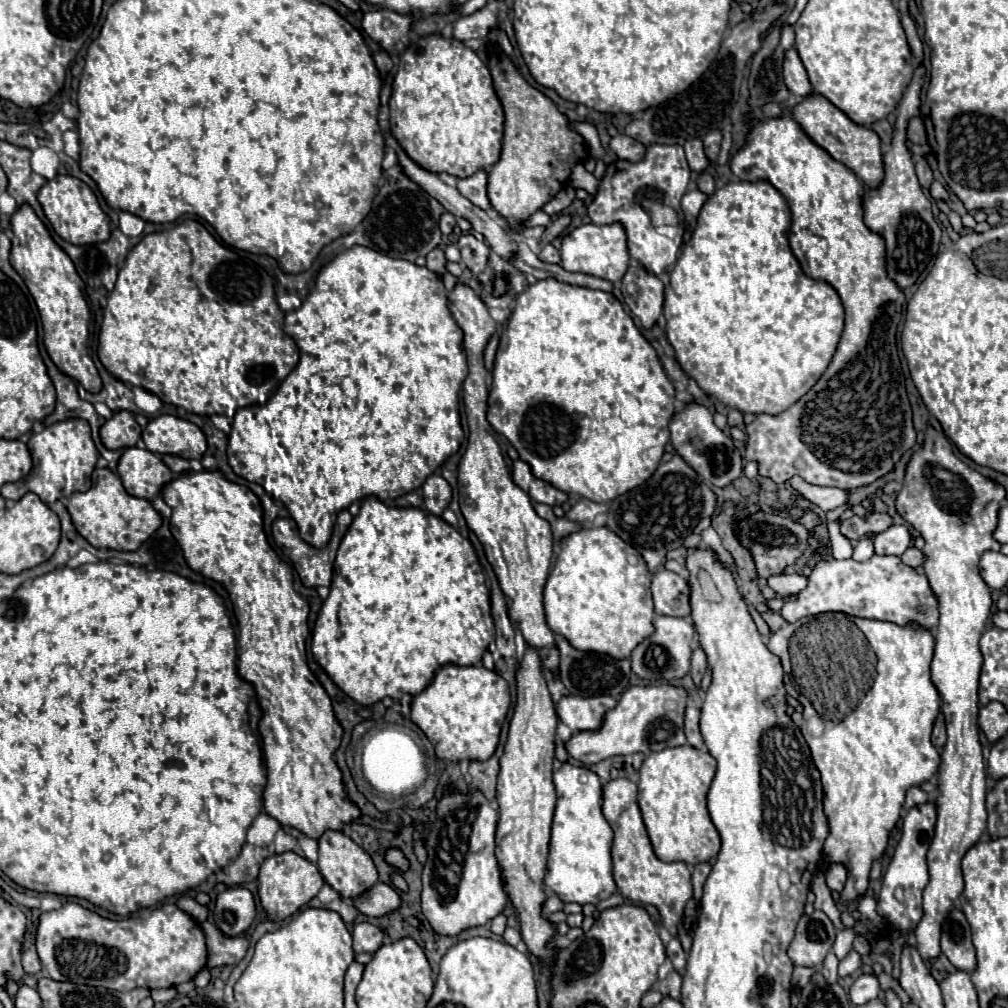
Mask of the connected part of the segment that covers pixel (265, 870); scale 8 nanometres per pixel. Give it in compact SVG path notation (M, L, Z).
M295 852L275 854L267 858L261 864L259 878L257 878L257 894L263 910L267 912L267 920L271 922L283 922L289 916L293 916L311 898L315 898L321 888L323 888L323 878L317 870L317 864L307 862L303 856L297 856Z

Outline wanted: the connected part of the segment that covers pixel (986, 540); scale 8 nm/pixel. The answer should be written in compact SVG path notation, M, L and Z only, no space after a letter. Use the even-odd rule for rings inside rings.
M927 428L925 444L911 456L903 490L897 496L897 512L925 538L923 552L927 562L923 568L939 598L941 610L931 678L943 700L941 712L947 724L947 744L939 766L939 796L935 800L937 826L927 852L929 884L923 890L923 918L915 928L917 950L925 962L931 962L941 954L941 924L963 892L961 858L969 846L981 840L987 826L987 768L979 742L977 686L983 662L979 640L991 616L993 602L989 588L979 574L979 558L987 550L1001 550L1001 544L993 538L1001 500L1003 492L999 492L997 484L957 458L951 442L933 428Z

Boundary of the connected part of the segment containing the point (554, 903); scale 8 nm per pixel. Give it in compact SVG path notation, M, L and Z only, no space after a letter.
M545 890L545 892L547 892L547 902L545 902L545 906L543 906L543 912L545 912L545 914L553 914L553 912L557 912L557 910L563 910L561 898L559 898L557 894L553 894L553 890Z

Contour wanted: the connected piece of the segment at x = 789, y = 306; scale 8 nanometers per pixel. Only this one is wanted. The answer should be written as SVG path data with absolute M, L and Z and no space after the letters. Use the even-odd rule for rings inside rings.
M759 180L759 182L727 184L721 190L717 190L713 196L709 196L707 202L703 204L701 214L697 218L697 226L689 240L691 248L681 248L679 262L675 264L671 278L669 278L669 286L675 296L665 296L663 316L667 318L667 338L669 338L671 346L675 348L677 362L681 364L685 374L701 386L701 390L705 390L709 396L717 398L725 406L735 408L739 412L777 416L783 410L787 410L789 406L793 406L821 378L821 374L825 372L825 368L829 366L829 362L837 350L837 344L839 344L839 338L843 332L843 304L841 304L837 292L827 282L817 282L803 274L797 258L793 256L793 252L789 248L789 228L791 228L789 206L787 206L785 198L769 182Z

